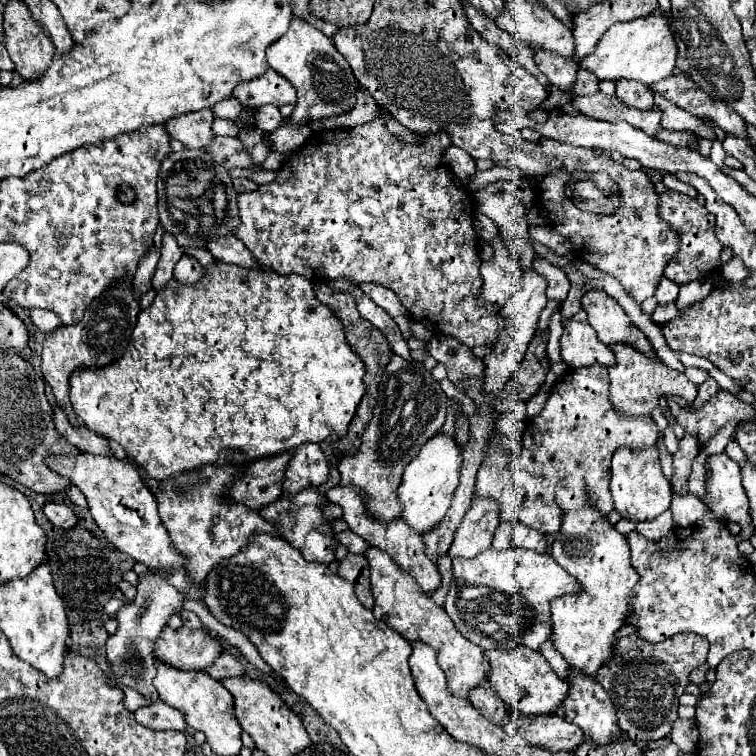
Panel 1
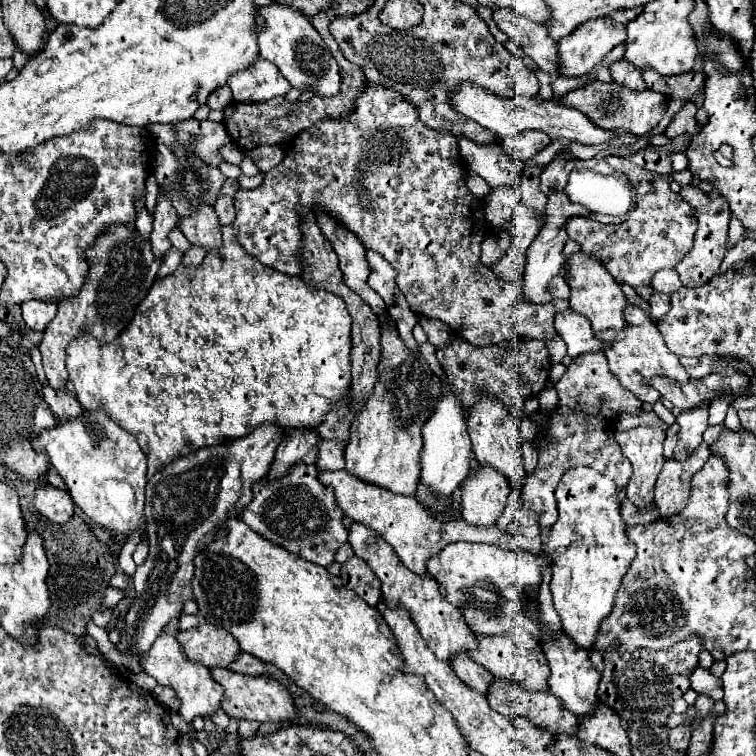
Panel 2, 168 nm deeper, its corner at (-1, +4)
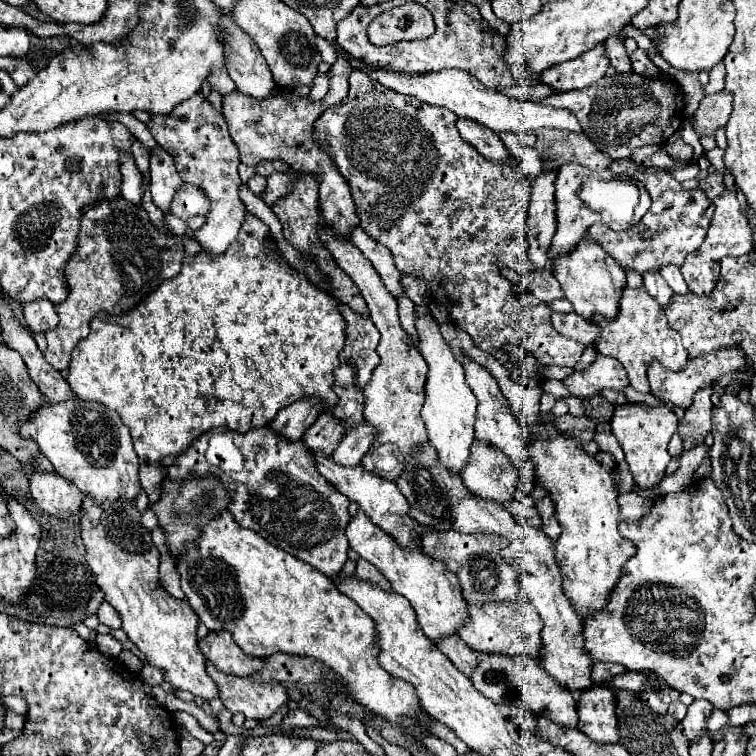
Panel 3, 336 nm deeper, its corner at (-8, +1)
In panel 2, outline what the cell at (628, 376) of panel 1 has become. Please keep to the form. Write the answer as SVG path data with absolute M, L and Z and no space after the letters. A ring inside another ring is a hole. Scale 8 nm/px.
M627 304L625 316L627 316L627 322L629 322L627 328L599 332L597 336L599 336L599 340L603 340L603 350L605 350L605 356L609 360L609 368L611 368L613 376L619 380L619 384L623 388L631 390L641 402L653 404L659 398L659 394L655 392L655 388L649 386L649 378L653 378L653 376L669 376L669 378L677 380L679 384L687 384L691 376L679 364L677 356L665 346L665 340L663 340L661 332L653 324L653 320L643 314L641 308Z

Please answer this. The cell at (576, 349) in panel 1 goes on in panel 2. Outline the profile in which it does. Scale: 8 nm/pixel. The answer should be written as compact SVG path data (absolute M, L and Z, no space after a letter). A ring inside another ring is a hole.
M565 310L565 312L555 314L555 330L565 340L567 354L571 358L577 358L579 354L595 352L595 350L603 348L603 342L593 334L589 320L579 316L573 310Z

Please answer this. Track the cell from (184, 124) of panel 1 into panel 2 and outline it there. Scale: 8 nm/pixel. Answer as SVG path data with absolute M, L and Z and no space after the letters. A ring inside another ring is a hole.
M223 86L223 88L217 88L211 96L209 96L209 100L207 100L207 106L211 108L211 110L223 110L227 104L231 104L233 100L231 100L231 90L229 90L229 86Z

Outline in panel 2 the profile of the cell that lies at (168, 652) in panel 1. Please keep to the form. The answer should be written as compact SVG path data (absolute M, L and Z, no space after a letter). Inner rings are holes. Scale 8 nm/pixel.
M209 622L177 632L177 642L183 646L183 652L187 652L191 662L203 664L207 668L227 668L227 664L231 664L231 660L235 660L239 654L237 640L227 630Z

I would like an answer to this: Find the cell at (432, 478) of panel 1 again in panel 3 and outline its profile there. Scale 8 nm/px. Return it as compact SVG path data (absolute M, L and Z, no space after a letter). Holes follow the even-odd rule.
M414 313L416 319L416 333L418 333L418 351L426 359L428 375L426 375L426 401L422 407L422 419L428 431L428 441L440 455L440 461L446 469L454 473L466 467L470 457L470 445L474 441L474 413L476 413L476 399L470 387L464 381L464 367L454 357L452 349L440 335L440 325L428 313Z

